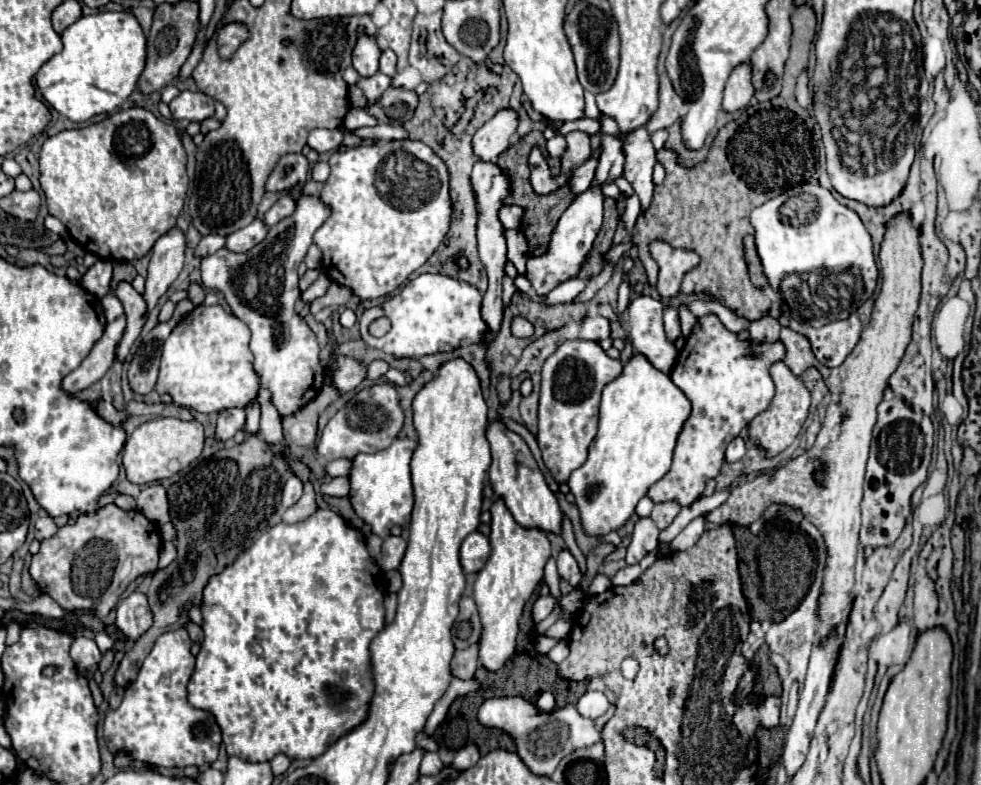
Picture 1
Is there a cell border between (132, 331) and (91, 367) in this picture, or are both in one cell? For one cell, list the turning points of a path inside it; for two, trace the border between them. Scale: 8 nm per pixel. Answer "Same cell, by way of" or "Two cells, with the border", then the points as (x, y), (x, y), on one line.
Two cells, with the border (117, 361), (117, 349), (120, 345), (120, 342), (122, 341), (122, 336), (125, 334), (125, 329), (127, 326), (127, 318), (124, 313)

